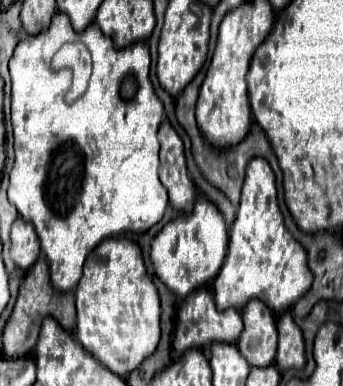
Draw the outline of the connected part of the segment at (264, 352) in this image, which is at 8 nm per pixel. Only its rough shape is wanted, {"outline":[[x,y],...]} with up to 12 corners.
{"outline":[[251,299],[241,311],[241,355],[257,367],[273,363],[273,311]]}

